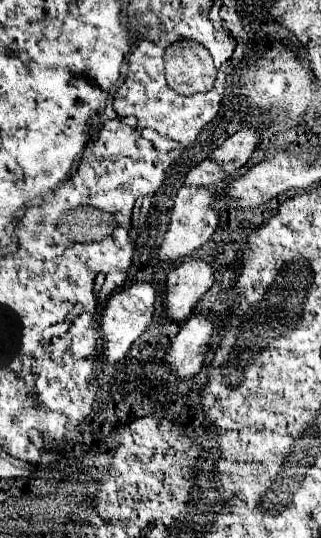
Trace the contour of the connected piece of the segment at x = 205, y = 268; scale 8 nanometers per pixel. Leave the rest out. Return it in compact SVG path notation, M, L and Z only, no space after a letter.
M189 258L167 274L167 318L185 320L201 296L213 286L215 268L203 258Z

